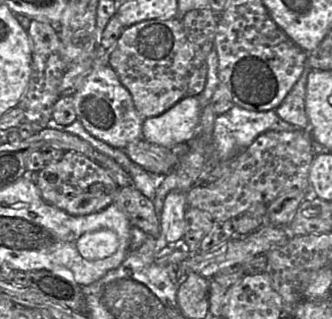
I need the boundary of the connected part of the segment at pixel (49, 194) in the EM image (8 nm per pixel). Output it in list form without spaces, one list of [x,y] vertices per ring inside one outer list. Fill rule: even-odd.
[[[65,151],[58,162],[46,163],[38,172],[36,185],[47,203],[71,215],[87,215],[103,210],[114,202],[119,187],[105,168],[75,151]]]

